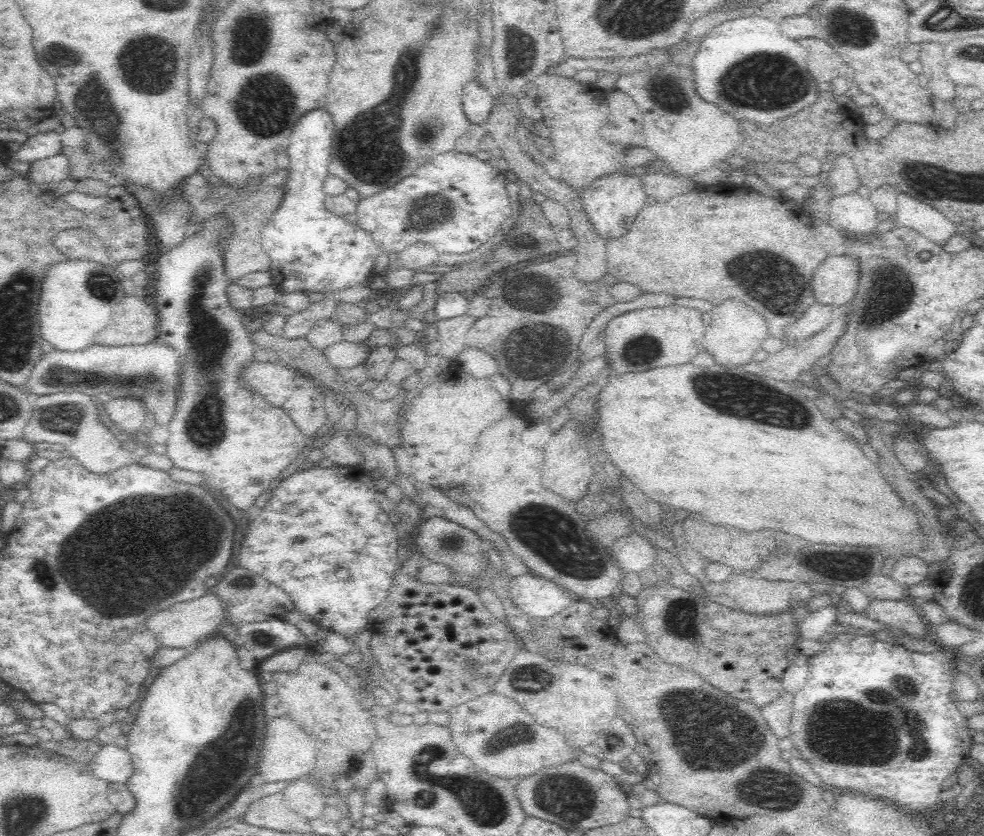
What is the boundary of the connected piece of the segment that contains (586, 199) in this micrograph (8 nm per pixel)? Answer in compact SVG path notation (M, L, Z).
M622 172L604 174L594 179L588 188L580 191L587 217L603 239L618 238L630 230L638 210L644 206L648 197L640 178L638 175Z

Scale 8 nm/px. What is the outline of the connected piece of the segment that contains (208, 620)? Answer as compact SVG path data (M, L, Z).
M212 591L194 600L176 603L150 615L146 620L148 630L161 647L187 648L190 650L194 644L206 640L210 634L219 633L221 627L227 625L225 620L225 607L221 598Z

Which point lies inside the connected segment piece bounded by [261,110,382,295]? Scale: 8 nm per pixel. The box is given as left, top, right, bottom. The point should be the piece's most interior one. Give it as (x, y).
(310, 249)

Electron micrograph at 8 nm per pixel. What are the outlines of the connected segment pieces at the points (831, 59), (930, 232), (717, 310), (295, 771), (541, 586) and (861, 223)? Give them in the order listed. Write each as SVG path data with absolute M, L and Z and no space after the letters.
M800 38L798 40L808 50L808 68L818 82L830 82L836 78L836 70L842 66L842 58L818 38Z
M903 192L897 193L894 214L894 226L911 228L939 245L958 234L954 223L942 213Z
M726 300L720 306L714 306L712 310L712 322L706 328L706 334L698 346L698 354L706 353L713 360L714 364L710 366L733 366L733 364L746 364L754 356L754 352L760 350L762 340L768 336L768 326L760 316L750 310L746 304L734 300Z
M286 716L272 718L264 732L262 748L260 748L260 762L258 772L264 776L266 782L282 782L282 780L296 780L300 776L310 774L314 768L314 738L306 734L296 722Z
M531 573L509 578L506 584L516 606L536 618L559 614L576 601L563 586Z
M856 193L835 196L830 201L832 220L848 232L870 234L872 230L876 230L879 214L870 198L864 198Z

